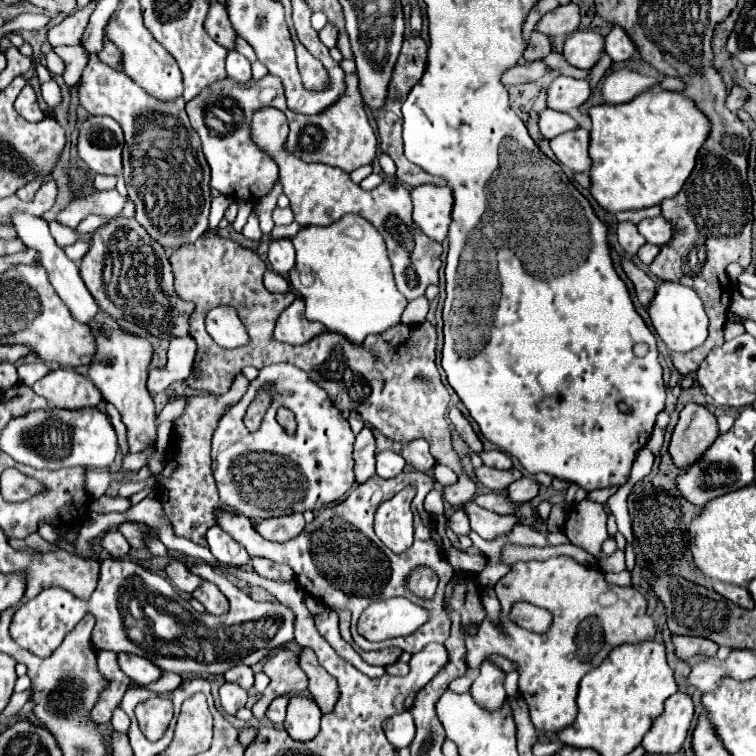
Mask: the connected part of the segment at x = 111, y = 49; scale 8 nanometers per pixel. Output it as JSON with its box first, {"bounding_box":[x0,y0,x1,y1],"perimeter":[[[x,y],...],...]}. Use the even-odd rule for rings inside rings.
{"bounding_box":[98,38,122,68],"perimeter":[[[104,38],[104,50],[98,54],[98,58],[104,62],[104,64],[108,64],[108,66],[112,66],[112,68],[122,68],[120,66],[120,52],[118,52],[118,48],[112,44],[112,42],[108,42],[108,38]]]}

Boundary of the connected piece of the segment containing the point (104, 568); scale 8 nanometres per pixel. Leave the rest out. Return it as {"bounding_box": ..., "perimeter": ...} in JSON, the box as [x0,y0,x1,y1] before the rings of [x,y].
{"bounding_box":[88,560,294,674],"perimeter":[[[100,560],[100,580],[88,600],[90,614],[96,618],[92,644],[96,650],[138,654],[168,672],[224,674],[236,664],[252,666],[266,658],[270,650],[294,638],[292,610],[280,602],[258,602],[228,582],[210,566],[196,566],[200,578],[220,586],[228,594],[230,610],[222,616],[200,614],[196,610],[174,610],[174,600],[160,598],[158,592],[142,592],[142,580],[126,580],[124,564]]]}

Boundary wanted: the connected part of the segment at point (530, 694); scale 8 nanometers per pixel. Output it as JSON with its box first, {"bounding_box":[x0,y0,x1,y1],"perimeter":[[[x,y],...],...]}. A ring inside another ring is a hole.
{"bounding_box":[466,556,656,734],"perimeter":[[[558,556],[558,558],[548,558],[548,560],[520,560],[512,564],[512,570],[500,578],[500,582],[496,582],[494,586],[496,596],[500,600],[500,626],[502,630],[498,630],[498,624],[494,624],[490,620],[490,616],[484,618],[484,622],[480,624],[480,630],[474,638],[466,638],[466,664],[470,670],[476,670],[486,654],[502,654],[504,658],[512,660],[516,664],[516,672],[520,674],[518,678],[518,692],[522,694],[524,702],[528,704],[530,710],[530,718],[532,724],[536,726],[538,732],[548,732],[554,734],[566,726],[570,726],[576,718],[578,706],[576,706],[576,694],[578,694],[578,684],[580,680],[592,670],[596,668],[602,658],[608,658],[608,654],[612,652],[612,648],[622,646],[622,644],[636,644],[636,642],[646,642],[646,640],[654,640],[656,634],[656,626],[654,620],[648,616],[648,606],[646,606],[646,598],[632,586],[622,588],[622,586],[614,586],[608,584],[604,580],[604,572],[600,572],[594,566],[584,566],[578,564],[576,560],[568,558],[568,556]],[[518,600],[526,600],[530,604],[536,604],[540,608],[546,608],[552,614],[552,626],[546,634],[534,634],[534,632],[526,632],[520,626],[514,626],[514,622],[508,618],[508,610],[512,610],[512,604],[516,604]]]}

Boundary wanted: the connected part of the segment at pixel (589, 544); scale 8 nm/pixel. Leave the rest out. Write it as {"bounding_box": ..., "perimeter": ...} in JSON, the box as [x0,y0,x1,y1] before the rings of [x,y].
{"bounding_box":[564,498,610,556],"perimeter":[[[584,498],[568,512],[564,534],[572,544],[584,548],[592,556],[602,556],[602,542],[610,538],[606,530],[604,506],[590,498]]]}

